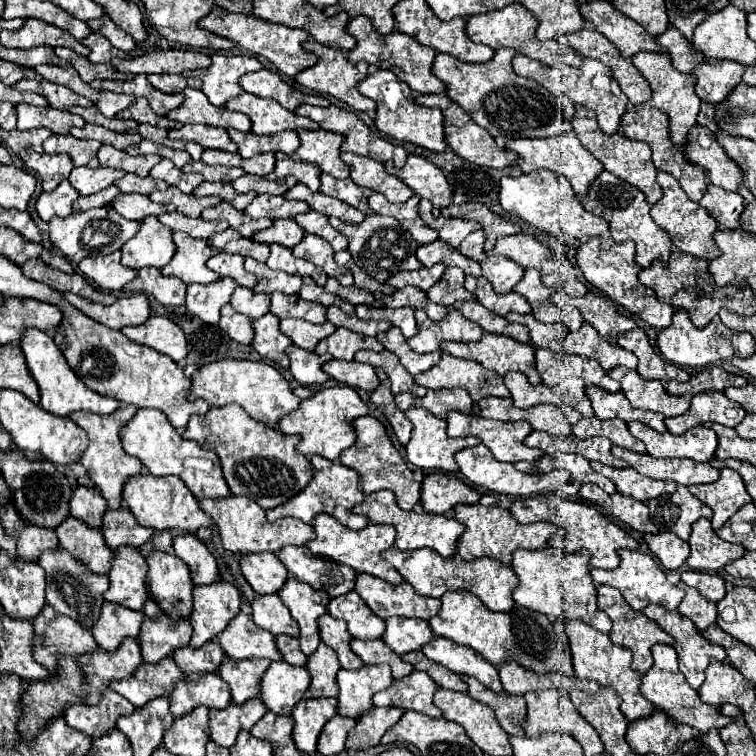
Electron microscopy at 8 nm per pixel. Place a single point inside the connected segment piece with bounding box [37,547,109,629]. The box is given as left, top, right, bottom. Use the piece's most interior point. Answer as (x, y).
(73, 589)

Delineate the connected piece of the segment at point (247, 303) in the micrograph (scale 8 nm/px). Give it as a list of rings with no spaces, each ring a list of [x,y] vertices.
[[[237,287],[231,297],[231,307],[249,319],[259,319],[269,311],[269,295],[253,293],[253,289]]]

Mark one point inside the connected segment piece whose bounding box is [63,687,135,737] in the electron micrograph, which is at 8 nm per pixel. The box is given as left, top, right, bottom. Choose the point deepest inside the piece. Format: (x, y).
(91, 719)

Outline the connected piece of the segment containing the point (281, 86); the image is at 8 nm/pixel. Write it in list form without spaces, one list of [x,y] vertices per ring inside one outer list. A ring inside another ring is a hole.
[[[261,69],[257,73],[247,73],[241,77],[239,85],[243,87],[243,91],[253,93],[257,97],[269,97],[275,99],[277,103],[281,103],[285,109],[295,111],[297,105],[317,105],[317,107],[327,107],[329,101],[321,95],[313,95],[313,93],[303,93],[295,87],[291,87],[289,83],[285,83],[279,73],[273,73],[269,69]]]

